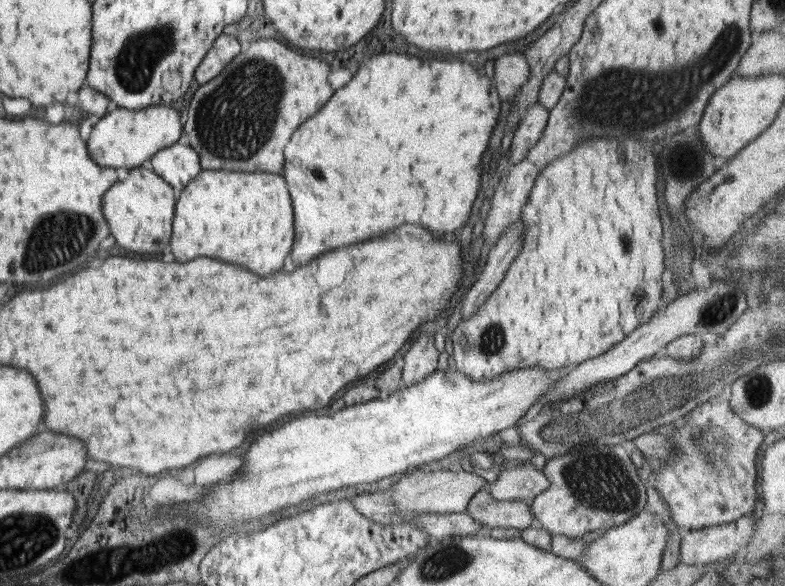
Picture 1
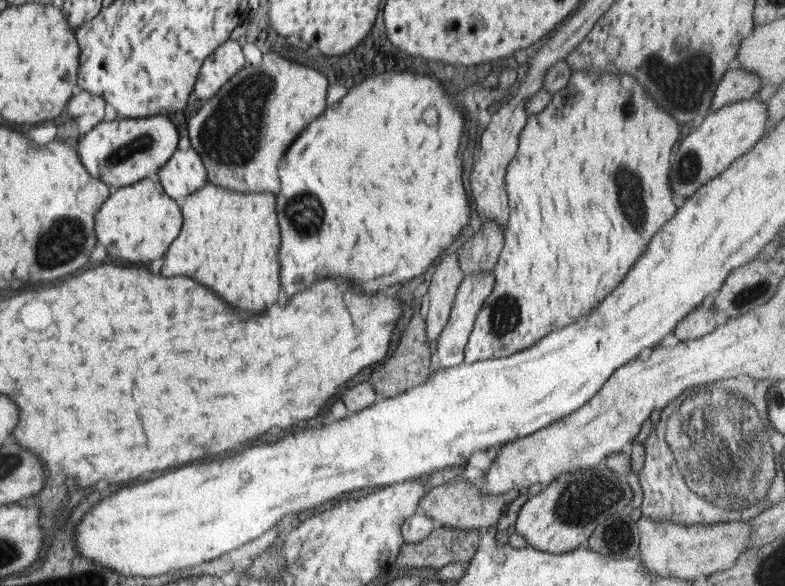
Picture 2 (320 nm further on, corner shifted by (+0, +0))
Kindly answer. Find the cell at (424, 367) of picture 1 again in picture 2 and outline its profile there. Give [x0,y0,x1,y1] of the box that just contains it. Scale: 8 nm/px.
[424,252,464,350]

